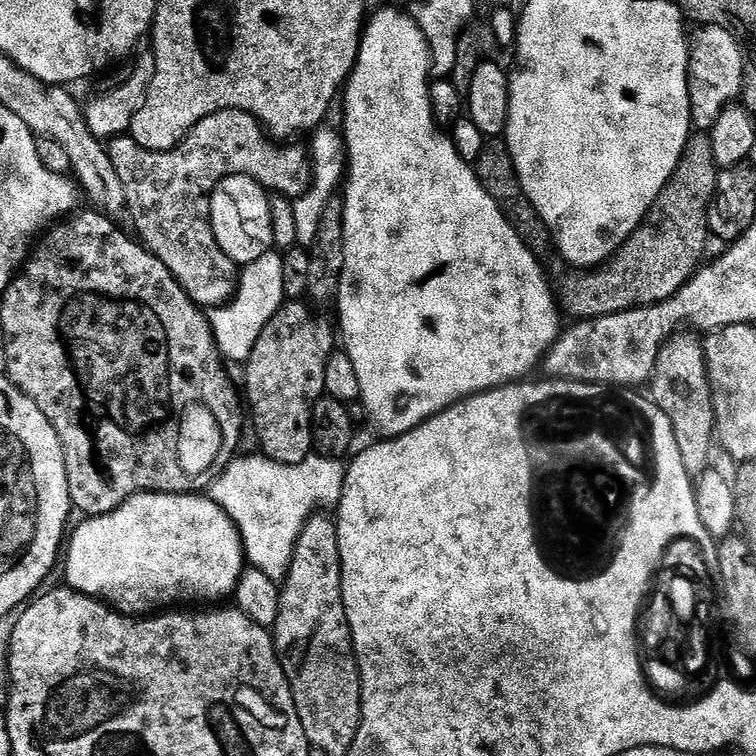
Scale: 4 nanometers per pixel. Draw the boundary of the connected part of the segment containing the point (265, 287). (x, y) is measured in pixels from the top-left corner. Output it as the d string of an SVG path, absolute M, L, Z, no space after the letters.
M273 250L262 254L258 262L243 265L238 276L236 295L227 304L221 304L207 313L208 324L212 328L212 336L216 339L216 347L225 361L240 360L246 362L258 342L262 338L262 330L276 316L276 312L286 302L282 288L282 268L284 257Z

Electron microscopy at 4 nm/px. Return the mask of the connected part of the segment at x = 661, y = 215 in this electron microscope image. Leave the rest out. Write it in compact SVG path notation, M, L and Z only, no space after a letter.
M689 135L688 145L684 147L682 158L676 172L656 200L656 207L649 212L647 221L620 248L620 251L603 265L595 274L580 274L576 281L564 292L564 304L570 315L577 321L598 319L600 316L618 314L632 308L644 308L660 304L670 299L701 267L700 259L708 248L708 207L716 193L718 169L714 162L714 146L711 135Z

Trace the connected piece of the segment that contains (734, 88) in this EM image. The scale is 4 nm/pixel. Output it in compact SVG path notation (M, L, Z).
M703 25L695 29L696 33L691 33L688 42L688 93L690 94L690 114L692 115L692 126L696 130L711 130L714 126L714 122L718 122L718 114L722 114L722 110L726 110L728 105L733 103L741 95L743 90L743 56L742 50L739 48L739 44L736 41L736 37L732 32L722 29L721 26Z

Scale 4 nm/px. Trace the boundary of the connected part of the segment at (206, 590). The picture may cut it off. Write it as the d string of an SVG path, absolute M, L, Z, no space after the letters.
M153 490L150 492L137 492L122 506L118 506L113 512L107 512L105 516L93 516L87 518L78 527L69 539L68 561L65 566L65 581L67 587L75 592L81 592L87 596L93 596L95 600L102 600L109 608L117 611L122 616L133 618L147 618L153 614L163 613L165 610L176 610L181 606L212 606L235 593L240 582L240 575L244 573L246 567L246 557L244 554L244 544L240 540L240 531L236 529L236 523L229 518L213 500L204 494L189 494L190 496L175 496L171 490Z

